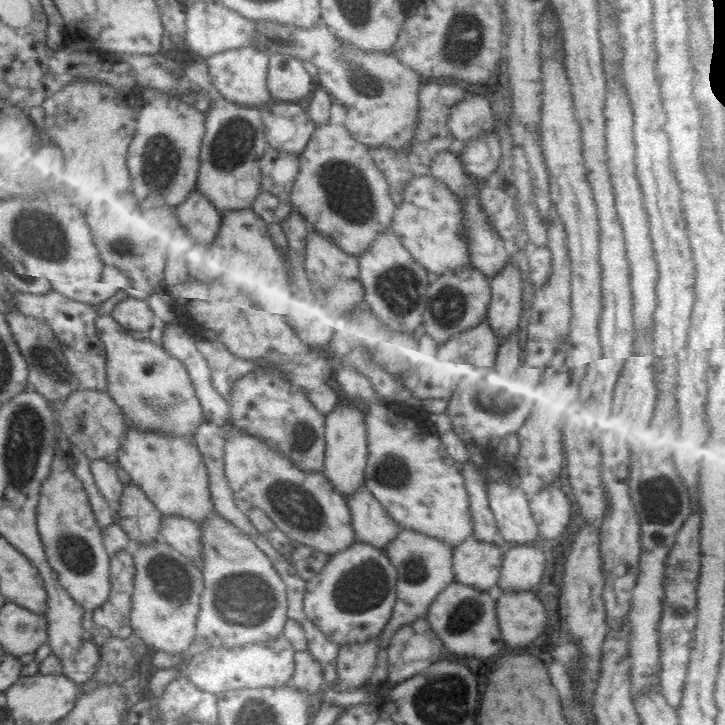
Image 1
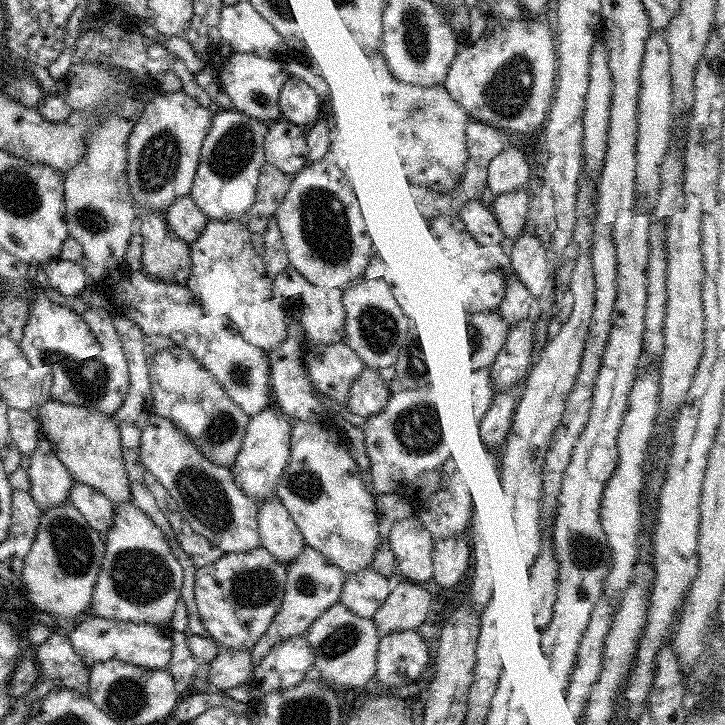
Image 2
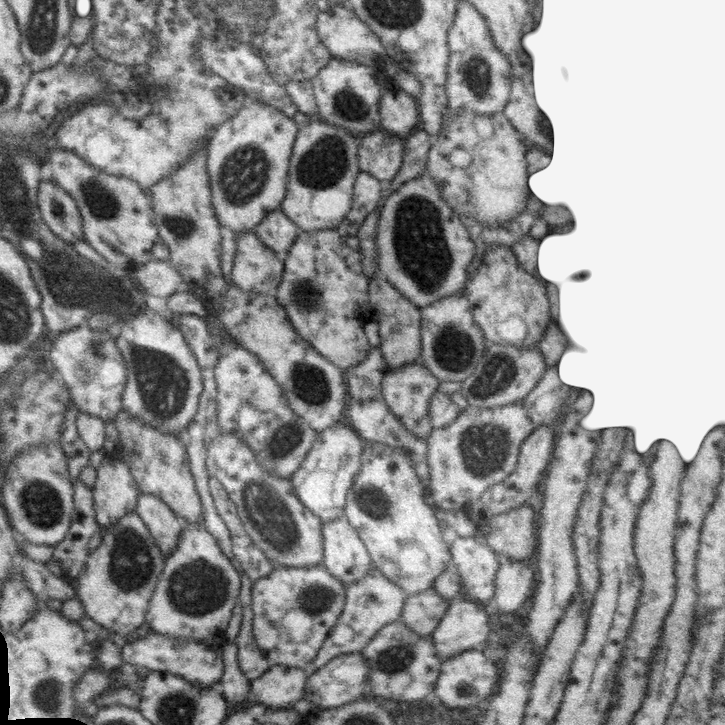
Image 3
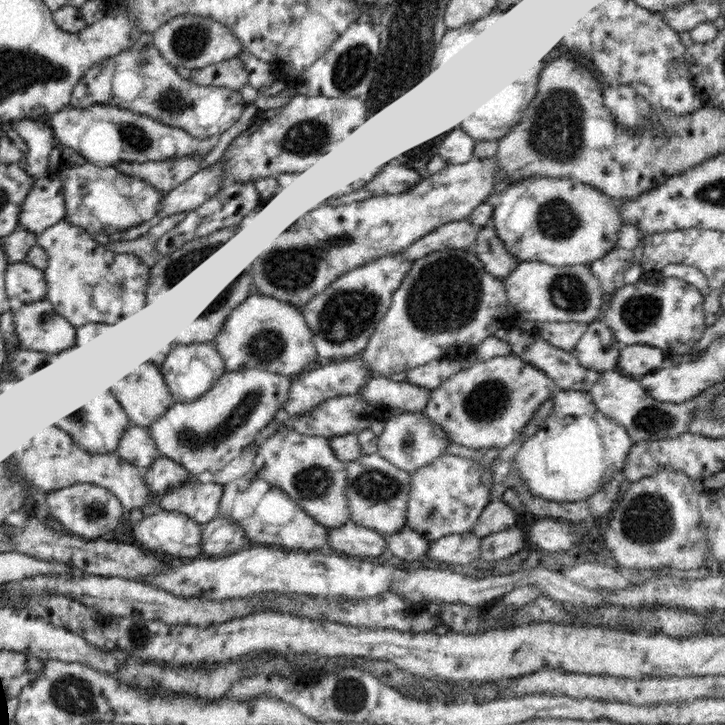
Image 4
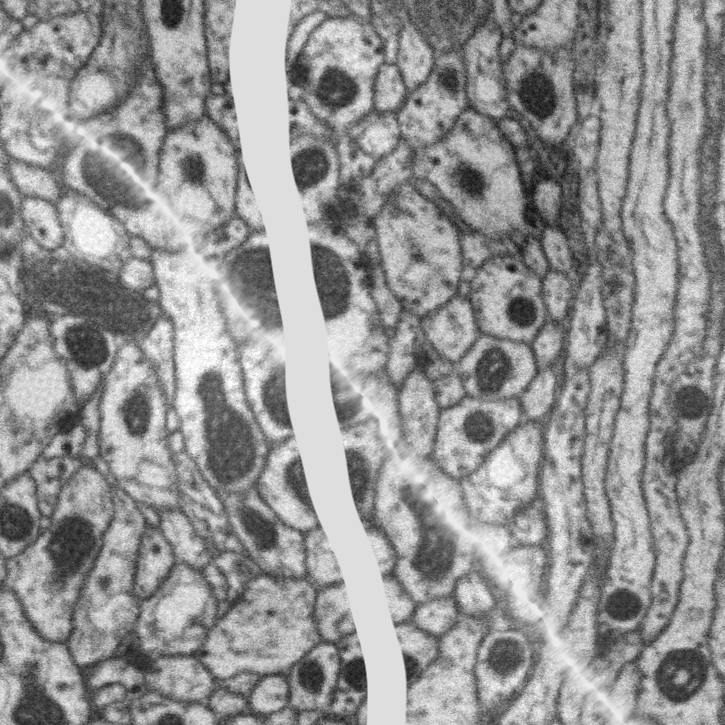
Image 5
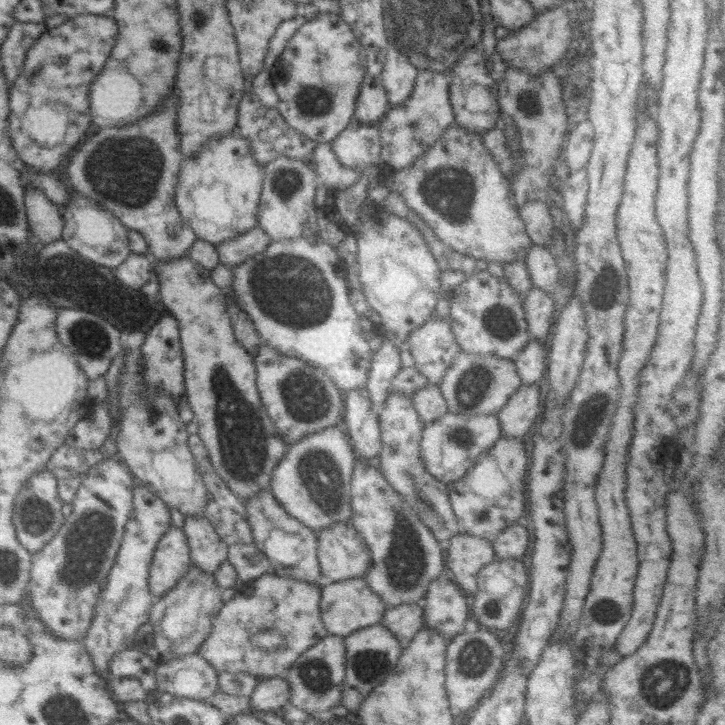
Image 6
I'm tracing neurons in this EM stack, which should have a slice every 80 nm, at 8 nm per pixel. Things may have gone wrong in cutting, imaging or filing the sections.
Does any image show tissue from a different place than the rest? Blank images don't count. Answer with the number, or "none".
none

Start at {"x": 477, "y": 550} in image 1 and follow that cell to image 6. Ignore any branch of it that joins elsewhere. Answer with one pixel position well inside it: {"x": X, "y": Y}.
{"x": 405, "y": 621}

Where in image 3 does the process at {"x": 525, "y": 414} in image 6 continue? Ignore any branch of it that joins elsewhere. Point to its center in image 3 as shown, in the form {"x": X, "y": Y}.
{"x": 545, "y": 402}

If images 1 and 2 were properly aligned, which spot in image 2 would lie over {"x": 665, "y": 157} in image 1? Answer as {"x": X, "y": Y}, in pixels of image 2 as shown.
{"x": 700, "y": 237}

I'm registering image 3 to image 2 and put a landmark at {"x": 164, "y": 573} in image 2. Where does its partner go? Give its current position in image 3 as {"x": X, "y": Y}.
{"x": 221, "y": 583}

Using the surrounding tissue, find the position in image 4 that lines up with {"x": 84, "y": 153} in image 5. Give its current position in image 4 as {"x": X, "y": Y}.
{"x": 570, "y": 89}

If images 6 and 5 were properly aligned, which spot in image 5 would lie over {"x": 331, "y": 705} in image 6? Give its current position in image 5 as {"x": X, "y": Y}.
{"x": 325, "y": 712}

